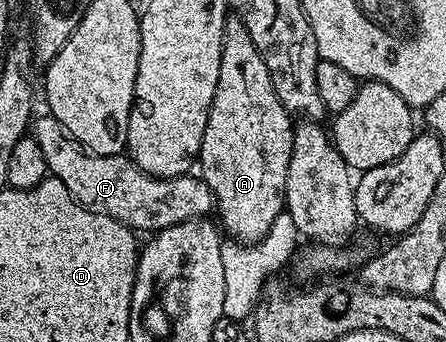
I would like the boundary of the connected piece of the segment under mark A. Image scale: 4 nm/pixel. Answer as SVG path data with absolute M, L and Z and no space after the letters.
M236 16L226 17L225 27L223 28L223 52L219 56L219 84L215 84L215 96L211 100L211 108L207 116L207 128L203 132L199 174L200 177L205 179L205 183L211 188L211 192L217 201L215 214L216 217L221 217L221 222L219 221L220 229L232 241L242 244L256 244L260 242L261 238L265 237L268 230L272 228L275 218L285 210L285 181L287 180L287 168L291 164L291 144L293 143L294 125L294 119L289 111L283 108L279 96L275 96L275 84L271 84L271 72L267 72L267 64L263 64L263 56L259 56L259 48L255 48L255 40L251 40L251 36L240 18Z

